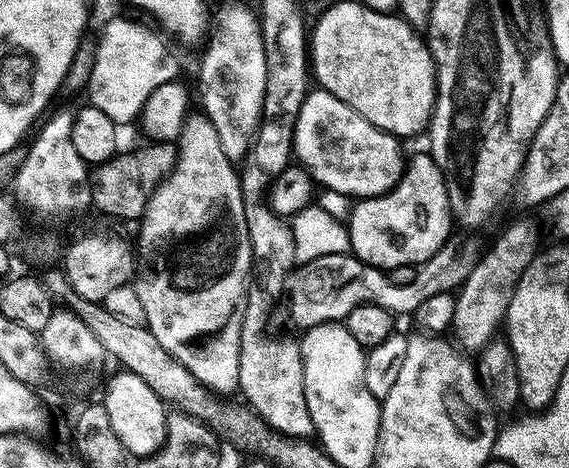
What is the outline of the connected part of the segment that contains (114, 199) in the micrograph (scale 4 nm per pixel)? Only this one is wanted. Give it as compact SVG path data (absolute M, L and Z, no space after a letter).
M175 142L147 144L149 147L140 147L137 151L117 153L104 163L95 164L90 175L92 185L92 207L100 210L104 215L113 215L116 219L139 220L143 215L152 190L172 172L176 163Z

